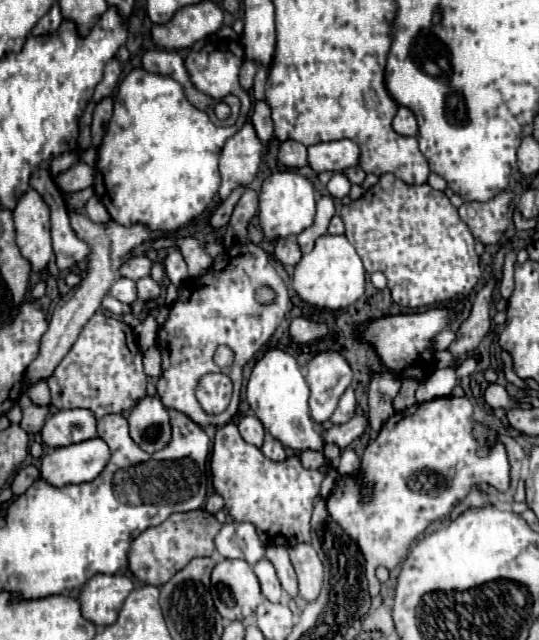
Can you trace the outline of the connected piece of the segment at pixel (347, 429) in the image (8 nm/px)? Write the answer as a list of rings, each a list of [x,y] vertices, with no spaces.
[[[354,415],[344,425],[334,425],[328,431],[322,431],[326,443],[336,443],[340,449],[346,449],[354,439],[358,439],[368,427],[368,415]]]

